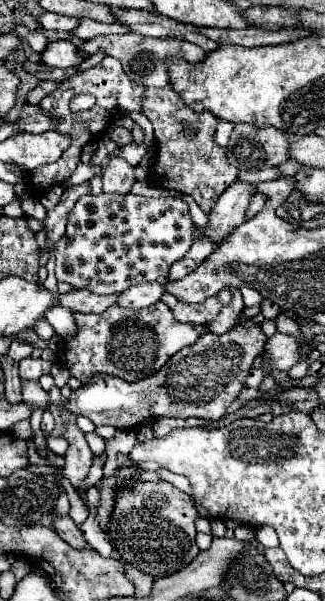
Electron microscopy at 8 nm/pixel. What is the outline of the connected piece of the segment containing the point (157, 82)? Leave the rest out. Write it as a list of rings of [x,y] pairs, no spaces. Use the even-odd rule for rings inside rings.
[[[129,32],[129,34],[95,36],[95,38],[87,40],[81,46],[81,52],[91,56],[91,54],[103,50],[105,54],[117,58],[123,64],[123,70],[127,72],[127,76],[131,76],[131,80],[135,80],[137,84],[165,88],[165,86],[169,86],[169,80],[167,80],[167,58],[173,52],[173,48],[177,48],[177,42],[173,42],[171,38],[151,38],[151,36],[137,34],[137,32]]]

